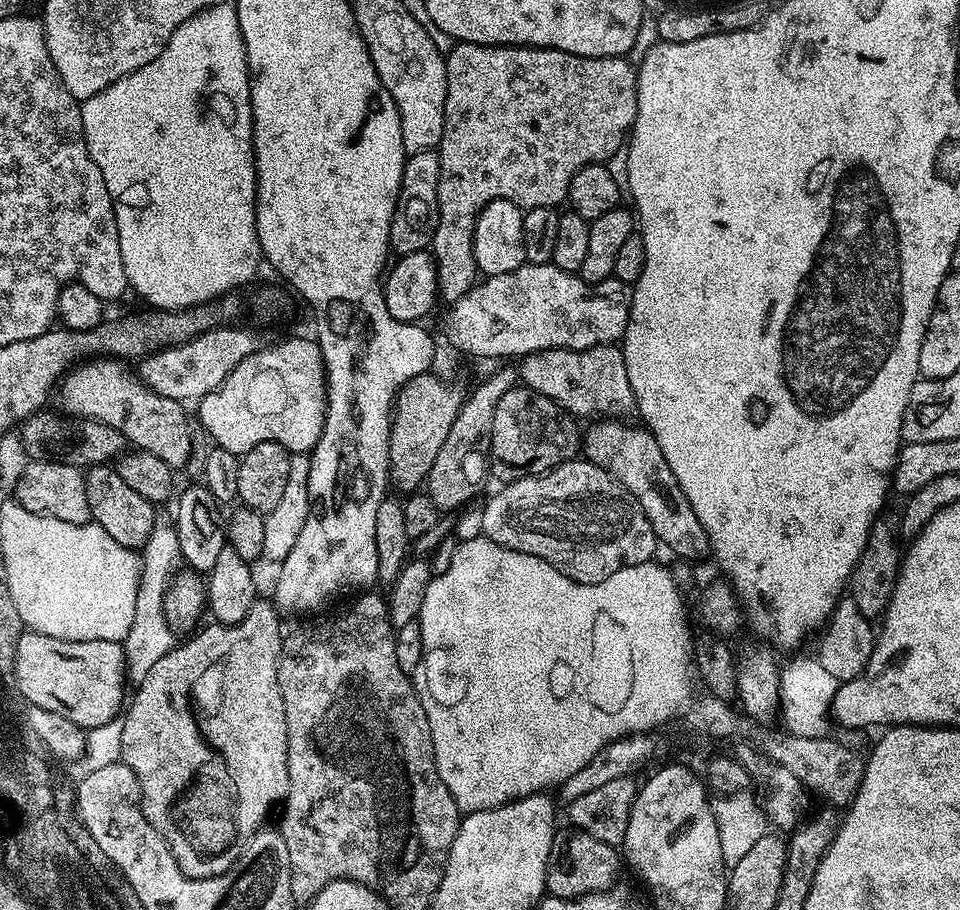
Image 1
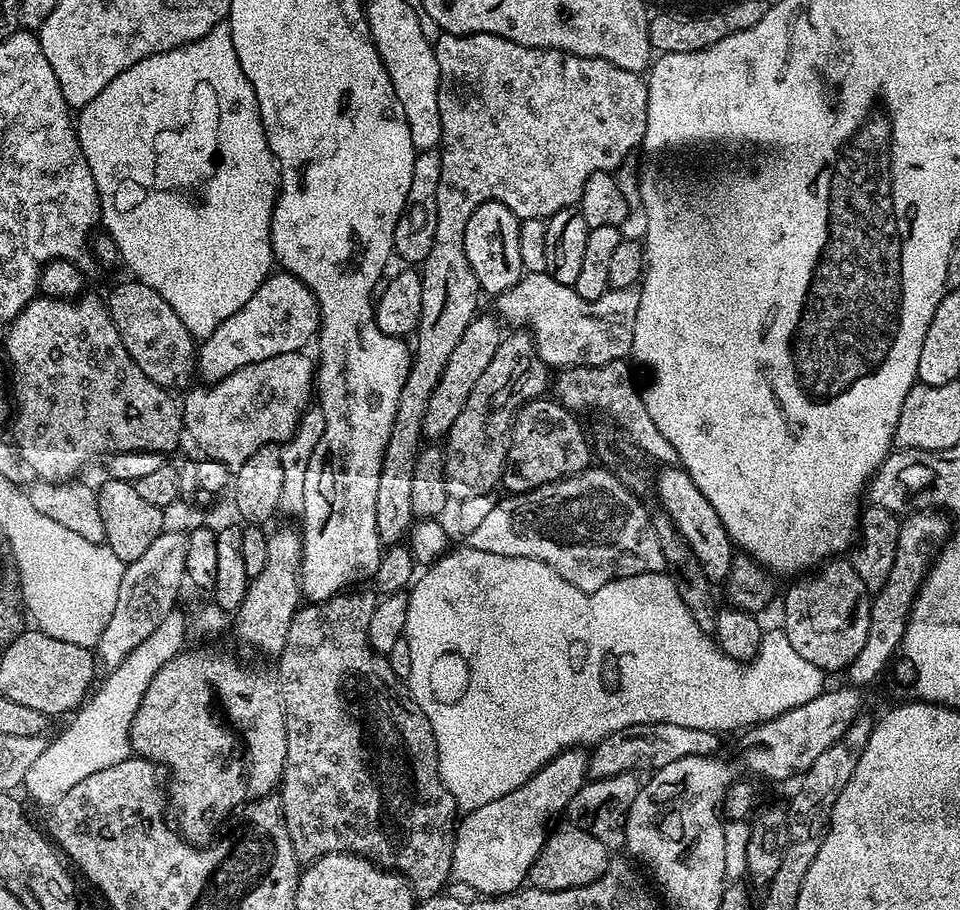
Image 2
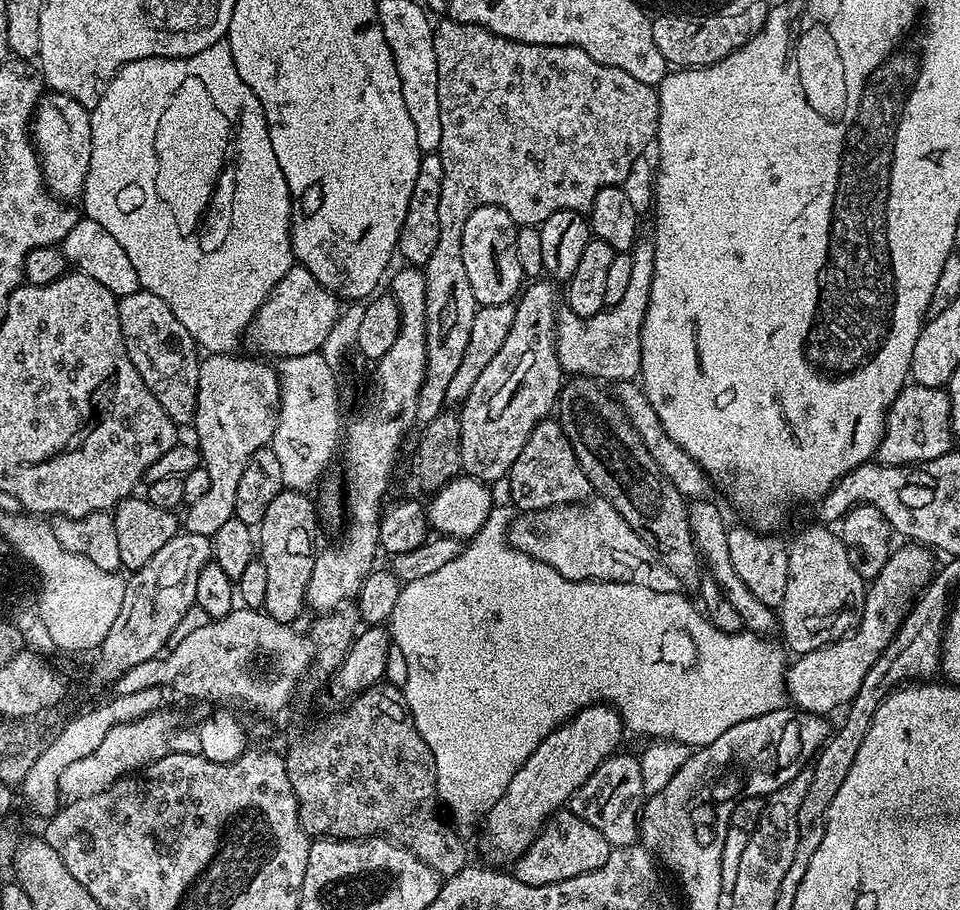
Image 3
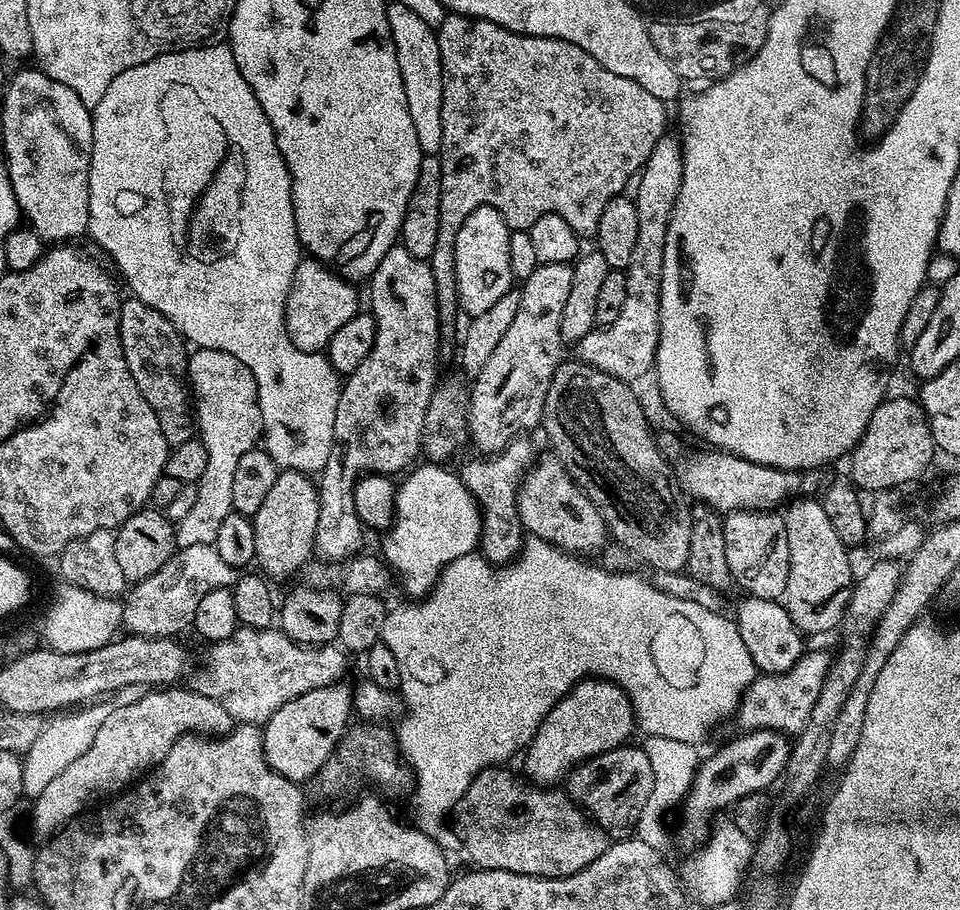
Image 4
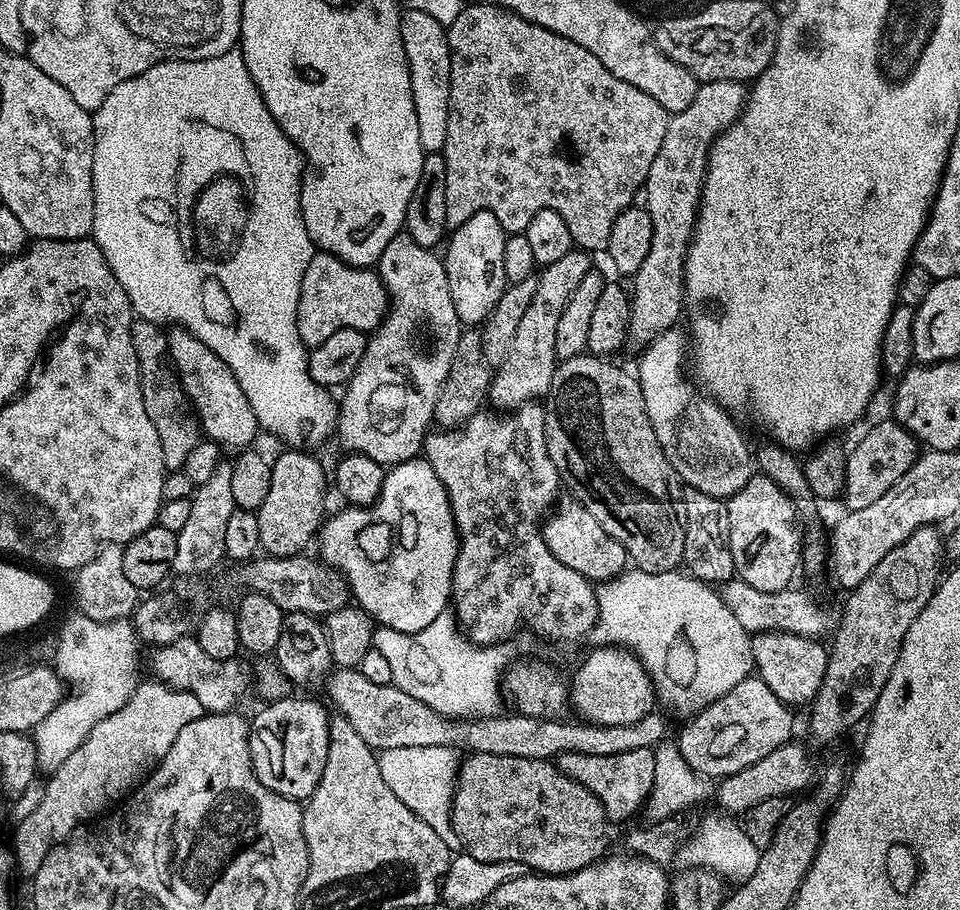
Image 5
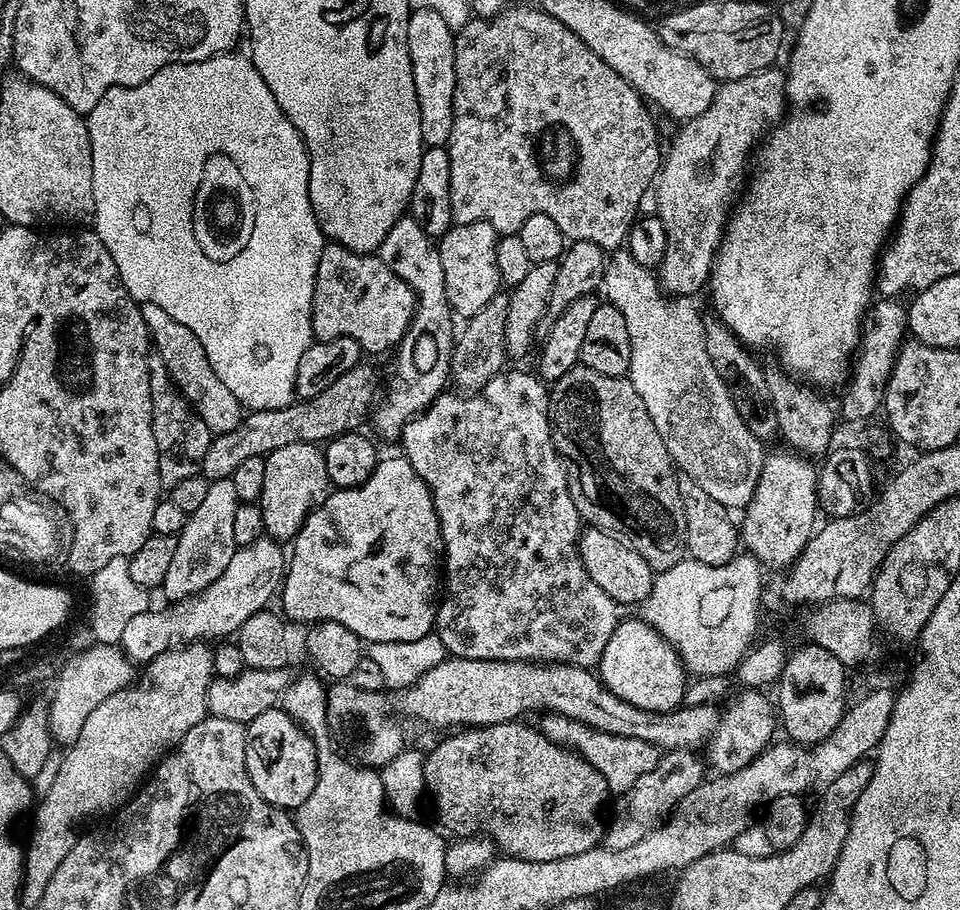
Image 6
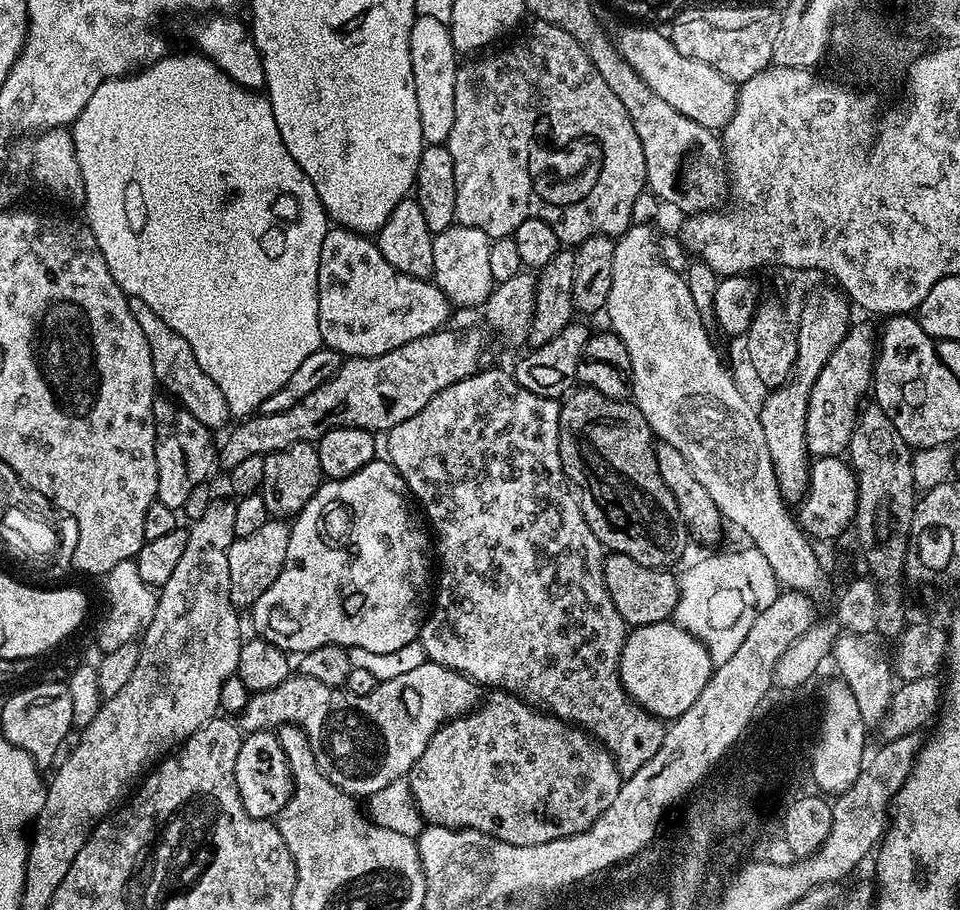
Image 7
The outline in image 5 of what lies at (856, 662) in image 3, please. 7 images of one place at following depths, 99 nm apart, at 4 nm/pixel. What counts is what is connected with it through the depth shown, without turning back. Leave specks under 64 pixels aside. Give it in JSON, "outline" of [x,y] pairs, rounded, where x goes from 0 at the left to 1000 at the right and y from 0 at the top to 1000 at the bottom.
{"outline":[[[784,741],[769,749],[765,758],[752,763],[743,774],[738,774],[731,781],[724,784],[714,795],[718,796],[709,802],[706,819],[715,837],[729,853],[733,855],[764,853],[773,846],[783,844],[785,837],[798,833],[798,829],[806,829],[810,820],[822,816],[826,812],[825,782],[826,779],[811,769],[806,758],[802,758],[802,754],[798,754],[798,749],[792,747],[791,742]]]}

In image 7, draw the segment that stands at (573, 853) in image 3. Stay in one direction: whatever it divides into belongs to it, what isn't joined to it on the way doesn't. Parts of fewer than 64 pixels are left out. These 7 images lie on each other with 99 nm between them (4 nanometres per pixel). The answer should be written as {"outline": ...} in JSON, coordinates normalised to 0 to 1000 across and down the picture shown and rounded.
{"outline":[[[532,760],[509,762],[495,780],[461,796],[425,849],[425,867],[443,902],[466,910],[493,910],[523,925],[556,930],[605,914],[625,898],[627,890],[635,890],[648,854],[628,818],[621,816],[607,800],[582,791]]]}

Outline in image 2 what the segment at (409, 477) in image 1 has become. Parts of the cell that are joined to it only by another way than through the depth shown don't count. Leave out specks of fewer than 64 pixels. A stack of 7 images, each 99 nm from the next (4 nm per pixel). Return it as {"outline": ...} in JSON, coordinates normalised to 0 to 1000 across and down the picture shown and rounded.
{"outline":[[[498,345],[492,351],[490,358],[481,363],[481,373],[477,380],[473,380],[469,398],[465,398],[465,407],[460,407],[460,415],[456,415],[456,424],[452,424],[448,442],[444,442],[444,455],[440,455],[439,468],[443,485],[454,486],[466,480],[469,468],[473,468],[473,459],[481,455],[481,446],[485,446],[485,437],[490,437],[490,429],[494,429],[498,415],[502,415],[506,402],[510,402],[510,393],[515,393],[519,385],[523,373],[521,360],[523,362],[522,353],[516,346]]]}

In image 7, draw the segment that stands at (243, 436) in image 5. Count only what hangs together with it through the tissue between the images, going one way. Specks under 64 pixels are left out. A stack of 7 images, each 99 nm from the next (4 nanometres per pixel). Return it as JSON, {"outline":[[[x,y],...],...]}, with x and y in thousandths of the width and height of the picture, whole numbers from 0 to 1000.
{"outline":[[[138,327],[134,329],[133,335],[135,345],[140,345],[144,358],[148,358],[148,367],[152,367],[152,376],[156,376],[156,393],[160,398],[164,423],[169,424],[170,430],[172,426],[176,436],[182,437],[194,451],[198,451],[198,455],[202,455],[202,459],[206,459],[210,468],[228,473],[233,465],[239,465],[235,437],[231,437],[227,420],[223,420],[223,415],[219,415],[219,411],[215,411],[215,407],[206,402],[206,393],[202,393],[198,376],[194,376],[190,367],[177,363],[177,358],[173,358],[173,354],[165,349],[165,345],[156,341],[156,336],[152,336],[152,332]]]}

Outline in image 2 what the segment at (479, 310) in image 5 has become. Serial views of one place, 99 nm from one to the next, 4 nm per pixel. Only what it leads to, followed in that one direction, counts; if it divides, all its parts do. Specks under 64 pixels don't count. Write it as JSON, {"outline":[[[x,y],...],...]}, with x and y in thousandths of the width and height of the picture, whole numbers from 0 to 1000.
{"outline":[[[508,220],[485,244],[485,284],[490,284],[490,297],[498,305],[501,322],[509,326],[522,325],[531,314],[535,314],[547,302],[544,279],[540,270],[541,240],[520,220]]]}

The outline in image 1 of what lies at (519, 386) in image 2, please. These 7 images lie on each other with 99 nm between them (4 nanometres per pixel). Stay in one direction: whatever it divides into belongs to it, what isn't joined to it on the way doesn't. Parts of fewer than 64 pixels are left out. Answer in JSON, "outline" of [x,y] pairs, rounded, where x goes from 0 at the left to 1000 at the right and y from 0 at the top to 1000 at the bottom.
{"outline":[[[536,403],[521,404],[514,413],[506,414],[493,431],[491,427],[486,432],[477,459],[473,459],[473,468],[469,468],[469,477],[465,477],[465,486],[460,486],[460,495],[456,495],[456,503],[452,503],[452,512],[448,512],[444,529],[444,543],[459,564],[471,565],[482,559],[488,554],[486,549],[492,549],[499,543],[504,526],[509,526],[515,446],[519,437],[527,433],[527,429],[535,425],[539,418]]]}

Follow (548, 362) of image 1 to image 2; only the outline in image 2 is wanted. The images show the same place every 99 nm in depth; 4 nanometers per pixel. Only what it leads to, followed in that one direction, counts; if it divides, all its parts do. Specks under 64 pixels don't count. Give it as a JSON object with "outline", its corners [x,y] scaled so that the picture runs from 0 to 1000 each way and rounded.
{"outline":[[[650,396],[631,398],[631,402],[606,402],[601,404],[585,404],[577,413],[578,438],[586,444],[593,453],[622,453],[630,457],[638,466],[643,466],[673,500],[684,505],[688,512],[707,511],[706,495],[694,486],[694,481],[681,468],[681,459],[673,451],[673,442],[665,430],[665,422],[658,419],[658,409],[653,404]]]}

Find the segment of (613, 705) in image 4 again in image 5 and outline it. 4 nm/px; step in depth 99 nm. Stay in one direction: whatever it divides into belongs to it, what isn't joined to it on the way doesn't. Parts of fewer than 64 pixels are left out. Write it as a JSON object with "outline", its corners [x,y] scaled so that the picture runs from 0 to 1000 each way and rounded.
{"outline":[[[621,710],[594,743],[594,774],[605,792],[627,799],[652,798],[672,789],[684,773],[683,757],[669,727],[645,710]]]}

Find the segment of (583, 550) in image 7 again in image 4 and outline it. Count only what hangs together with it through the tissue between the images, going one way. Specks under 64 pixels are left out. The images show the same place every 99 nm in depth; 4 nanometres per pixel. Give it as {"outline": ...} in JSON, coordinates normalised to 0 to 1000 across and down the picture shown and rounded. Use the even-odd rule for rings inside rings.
{"outline":[[[550,481],[532,484],[523,496],[505,500],[500,505],[488,505],[477,514],[479,529],[492,541],[500,555],[504,580],[500,584],[499,605],[504,614],[524,622],[538,614],[544,601],[542,566],[538,559],[538,541],[542,530],[559,504],[560,497],[554,493]],[[647,820],[631,829],[616,831],[590,854],[592,874],[634,916],[654,916],[661,911],[669,886],[676,879],[680,867],[681,852],[676,834],[670,821],[658,821]]]}

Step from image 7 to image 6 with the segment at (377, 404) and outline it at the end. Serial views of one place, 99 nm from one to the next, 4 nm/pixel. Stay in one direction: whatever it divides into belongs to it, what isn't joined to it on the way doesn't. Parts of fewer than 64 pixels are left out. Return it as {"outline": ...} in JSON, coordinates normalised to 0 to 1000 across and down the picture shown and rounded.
{"outline":[[[376,398],[370,404],[360,407],[360,411],[356,411],[348,424],[340,424],[340,429],[327,437],[309,438],[290,451],[263,453],[255,456],[250,466],[244,468],[244,473],[224,476],[215,495],[215,503],[210,503],[207,522],[214,523],[219,530],[238,530],[246,513],[256,503],[279,501],[285,495],[302,490],[305,486],[336,489],[349,479],[372,474],[376,469],[374,466],[384,460],[394,435],[394,413],[381,400]]]}

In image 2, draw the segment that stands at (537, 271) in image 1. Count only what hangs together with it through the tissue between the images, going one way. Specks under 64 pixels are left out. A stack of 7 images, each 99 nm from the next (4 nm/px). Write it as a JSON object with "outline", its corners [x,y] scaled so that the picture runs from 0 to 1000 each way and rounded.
{"outline":[[[551,299],[543,303],[542,309],[535,314],[531,314],[531,319],[527,319],[522,325],[516,326],[515,340],[516,346],[520,348],[526,357],[532,358],[538,363],[549,363],[556,377],[560,389],[565,393],[565,398],[570,400],[572,405],[582,407],[585,404],[601,404],[604,400],[606,402],[631,402],[631,398],[640,398],[641,396],[650,396],[658,386],[658,377],[660,376],[660,349],[665,345],[665,332],[667,331],[666,315],[661,316],[640,316],[631,323],[627,323],[627,327],[622,330],[608,330],[600,321],[599,315],[595,312],[586,312],[585,310],[577,310],[577,305],[572,303],[570,299]]]}

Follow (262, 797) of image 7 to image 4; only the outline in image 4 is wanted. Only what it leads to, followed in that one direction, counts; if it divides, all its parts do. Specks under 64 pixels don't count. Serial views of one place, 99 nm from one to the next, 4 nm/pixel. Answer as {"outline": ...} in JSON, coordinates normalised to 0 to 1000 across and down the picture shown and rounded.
{"outline":[[[358,749],[320,758],[313,766],[298,771],[274,797],[275,832],[279,841],[294,855],[318,859],[330,852],[339,837],[345,835],[352,819],[357,814],[365,790],[369,787],[368,757]]]}

